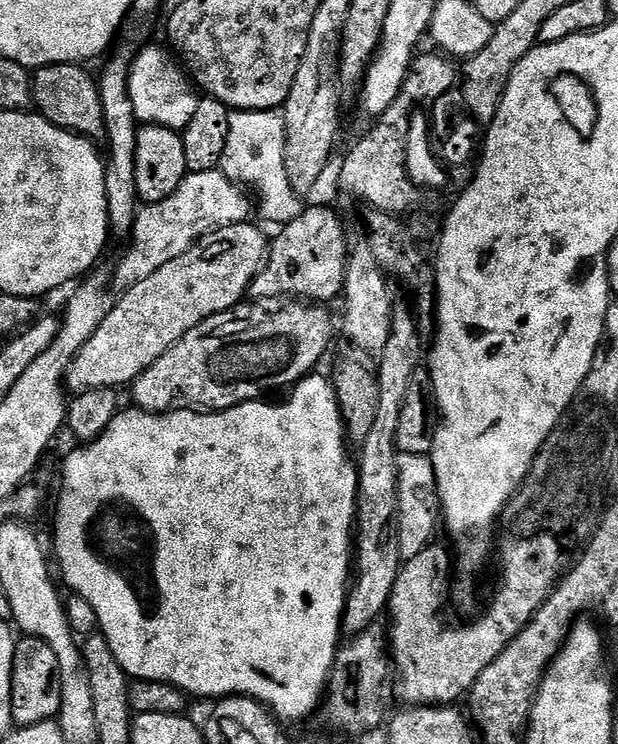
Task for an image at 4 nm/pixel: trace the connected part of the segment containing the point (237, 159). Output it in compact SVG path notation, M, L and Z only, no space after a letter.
M233 111L219 167L234 183L256 191L258 212L275 226L294 222L294 218L304 213L305 201L290 186L290 178L286 178L286 130L279 111Z

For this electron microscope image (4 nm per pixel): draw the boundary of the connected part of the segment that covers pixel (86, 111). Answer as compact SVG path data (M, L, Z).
M51 64L45 68L35 69L31 77L34 104L37 104L35 107L39 115L46 117L54 126L100 142L106 136L100 85L97 77L92 77L84 68L87 67L80 64Z

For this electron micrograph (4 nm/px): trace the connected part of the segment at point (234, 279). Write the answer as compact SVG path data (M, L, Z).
M252 222L231 224L225 228L206 234L196 243L196 247L186 254L174 258L174 262L166 262L162 270L154 270L150 278L142 278L133 288L129 288L117 299L116 305L106 314L102 326L94 330L94 338L82 346L82 350L72 359L66 377L66 388L69 393L79 394L89 392L92 388L115 388L117 390L131 385L146 369L154 366L178 338L182 338L194 326L206 322L214 314L222 314L235 308L249 295L252 279L264 267L270 247L269 237L264 237L260 228L255 228Z

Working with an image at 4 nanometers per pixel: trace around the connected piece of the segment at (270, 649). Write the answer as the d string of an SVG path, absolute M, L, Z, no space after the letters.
M313 374L304 377L299 384L291 389L292 397L285 404L268 404L264 400L252 400L248 404L239 404L233 408L225 408L223 412L210 412L207 410L193 410L190 408L177 408L171 412L141 412L139 410L121 410L106 426L106 430L98 439L76 446L72 453L64 460L64 481L60 484L60 501L56 504L56 556L60 559L60 568L64 571L64 580L69 584L71 591L90 602L97 615L99 631L110 642L110 650L114 650L114 658L127 672L132 680L153 680L166 682L179 688L189 697L216 696L227 698L229 696L250 696L263 704L273 716L284 720L304 720L316 707L321 707L322 697L326 692L328 677L332 674L332 663L336 661L338 645L342 637L342 621L344 619L344 603L348 601L350 591L350 565L354 560L354 525L356 523L356 473L355 463L348 464L344 457L344 444L346 433L344 419L340 417L340 407L336 401L335 387L327 375Z

